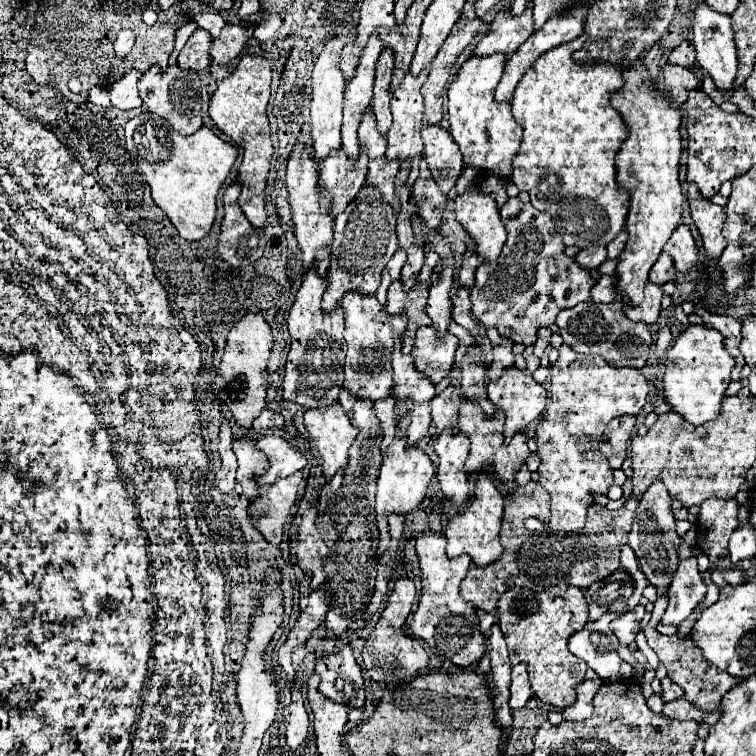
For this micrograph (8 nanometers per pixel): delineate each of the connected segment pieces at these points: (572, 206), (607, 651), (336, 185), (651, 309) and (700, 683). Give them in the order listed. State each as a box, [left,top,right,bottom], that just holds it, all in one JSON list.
[[511,36,627,250],[569,614,633,682],[319,150,367,218],[625,282,663,324],[643,626,741,712]]

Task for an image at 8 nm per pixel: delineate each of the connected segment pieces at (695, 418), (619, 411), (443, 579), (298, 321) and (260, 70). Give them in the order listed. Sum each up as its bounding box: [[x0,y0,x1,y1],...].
[[663,324,735,426],[525,346,649,532],[407,532,487,668],[283,270,345,408],[209,56,273,228]]

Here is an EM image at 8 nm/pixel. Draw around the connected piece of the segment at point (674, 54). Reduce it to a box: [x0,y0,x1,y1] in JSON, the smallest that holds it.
[667,40,695,66]

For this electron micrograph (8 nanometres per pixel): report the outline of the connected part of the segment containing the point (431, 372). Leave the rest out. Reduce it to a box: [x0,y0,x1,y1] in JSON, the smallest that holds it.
[411,326,457,384]

